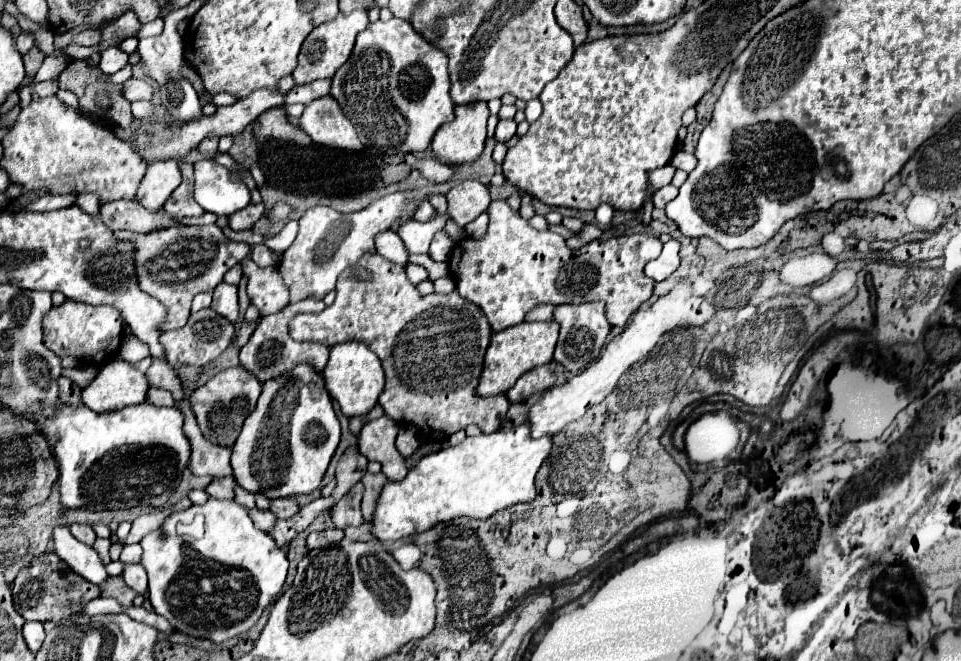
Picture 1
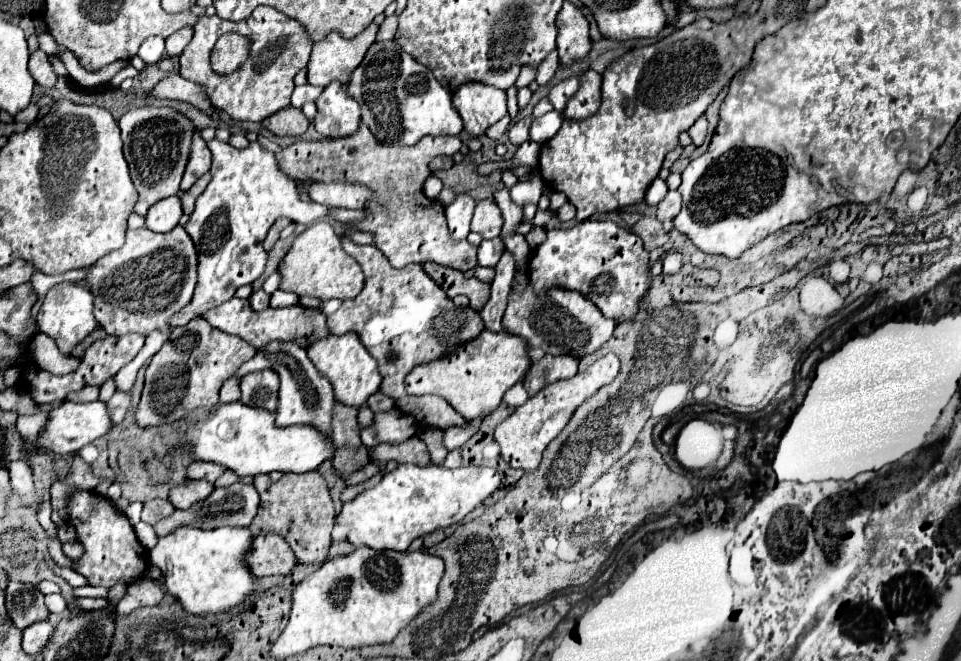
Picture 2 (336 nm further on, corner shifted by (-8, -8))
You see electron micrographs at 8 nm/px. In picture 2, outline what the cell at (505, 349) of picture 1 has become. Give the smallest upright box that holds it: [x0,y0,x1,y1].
[406,330,532,420]

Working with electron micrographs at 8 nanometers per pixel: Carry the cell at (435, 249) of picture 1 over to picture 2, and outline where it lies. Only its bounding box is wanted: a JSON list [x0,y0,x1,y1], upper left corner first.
[444,194,476,240]

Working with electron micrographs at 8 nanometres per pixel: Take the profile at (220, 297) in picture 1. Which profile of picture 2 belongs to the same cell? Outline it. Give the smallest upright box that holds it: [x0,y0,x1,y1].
[204,298,328,350]

